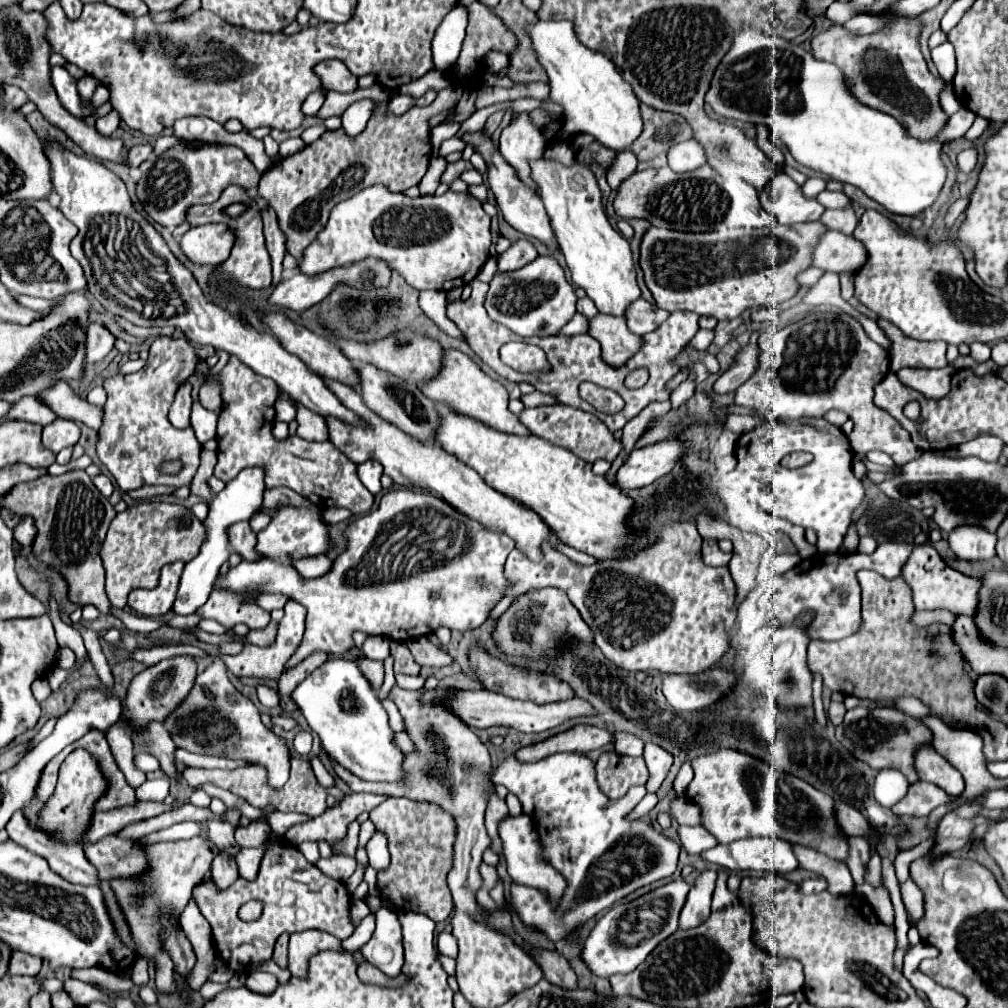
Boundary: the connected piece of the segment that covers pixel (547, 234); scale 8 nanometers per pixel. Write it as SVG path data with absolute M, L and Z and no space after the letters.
M478 131L478 133L472 133L472 135L464 135L464 141L472 143L476 151L482 153L486 165L488 165L488 183L490 183L490 189L494 191L496 195L496 201L498 201L498 209L502 211L504 219L508 225L512 225L516 231L528 235L528 237L536 237L538 241L542 241L548 249L552 251L560 251L560 245L556 241L556 233L552 229L552 223L550 223L550 217L540 201L540 197L536 193L532 193L526 185L522 185L522 181L516 177L514 169L500 157L498 149L492 145L490 137L484 133L484 131Z

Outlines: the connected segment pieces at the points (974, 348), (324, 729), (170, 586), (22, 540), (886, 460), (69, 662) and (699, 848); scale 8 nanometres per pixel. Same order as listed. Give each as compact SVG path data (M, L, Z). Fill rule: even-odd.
M974 342L970 345L970 355L978 361L988 361L991 358L991 347L985 343Z
M328 659L294 689L292 699L306 717L308 727L320 737L322 749L342 767L366 781L402 779L400 763L404 753L392 745L394 731L388 725L388 715L354 661Z
M174 561L160 569L160 581L154 589L134 589L128 595L128 607L146 617L158 617L172 609L178 593L180 575L184 571L184 561Z
M24 517L26 521L20 523L16 529L14 529L14 539L20 543L20 545L32 545L34 541L34 535L36 535L36 527L34 527L34 521L30 517Z
M872 451L872 453L868 453L866 455L872 463L876 463L876 465L882 465L882 467L886 467L886 469L892 469L894 467L894 461L886 455L886 453L880 453L880 451Z
M59 647L57 650L56 665L64 670L71 670L75 665L75 653L67 647Z
M680 825L678 827L678 837L680 837L682 847L688 853L702 853L704 849L710 849L710 847L716 845L716 839L708 831L704 831L700 825L696 825L696 827Z

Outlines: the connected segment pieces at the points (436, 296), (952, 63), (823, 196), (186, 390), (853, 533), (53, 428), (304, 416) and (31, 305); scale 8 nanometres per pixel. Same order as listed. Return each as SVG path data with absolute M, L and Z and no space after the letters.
M420 291L420 309L450 337L466 341L462 331L446 317L446 293L444 291Z
M946 41L932 49L932 61L944 81L952 81L956 73L956 59L954 59L954 47Z
M822 191L818 197L816 197L826 209L840 209L840 207L850 207L852 201L844 195L844 193L834 193L834 191Z
M184 381L184 385L178 387L176 399L170 407L170 423L178 429L184 429L190 425L190 407L192 407L192 383Z
M856 523L850 525L850 529L848 529L848 533L846 533L842 545L848 549L848 553L856 551L856 545L858 545L858 529L856 529Z
M56 419L52 425L46 425L42 429L42 445L52 453L76 445L78 437L80 437L80 427L70 419Z
M298 405L298 435L308 441L328 441L330 429L322 415L310 413L310 409L304 409L304 405Z
M18 295L16 301L22 301L22 307L32 309L32 311L49 311L54 301L44 301L44 299L34 299L34 297L26 297L26 295Z

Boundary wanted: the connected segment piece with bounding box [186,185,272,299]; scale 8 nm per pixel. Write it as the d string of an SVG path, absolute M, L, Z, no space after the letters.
M240 185L226 187L220 199L210 205L192 205L186 213L186 221L190 223L190 227L198 227L204 223L224 223L236 233L230 257L208 279L208 287L214 299L234 297L236 293L232 293L232 289L266 289L272 285L272 261L264 245L260 209L256 207L254 199L248 197L244 189L240 189Z

